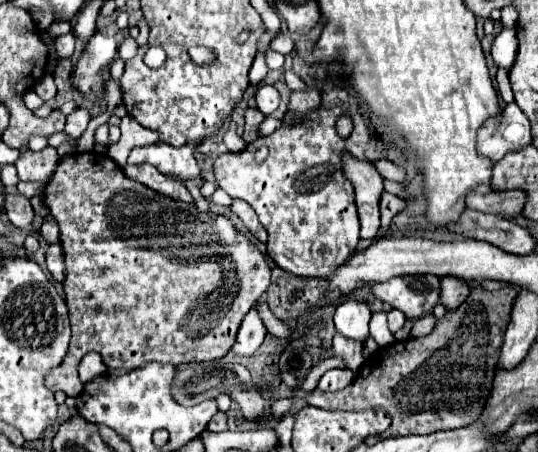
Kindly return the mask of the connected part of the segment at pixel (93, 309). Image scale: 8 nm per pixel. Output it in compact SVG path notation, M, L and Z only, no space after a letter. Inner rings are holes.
M71 154L65 156L59 164L57 170L51 178L51 182L45 188L45 204L49 208L49 214L55 216L55 220L59 222L61 228L61 248L65 252L65 264L67 264L67 278L63 282L65 288L65 302L69 308L69 318L71 318L71 344L69 350L63 358L63 362L53 368L47 376L45 376L45 386L51 392L65 392L67 396L79 396L83 382L77 376L77 364L81 362L81 358L87 352L99 352L105 366L107 368L141 368L149 362L161 362L161 364L189 364L189 362L211 362L211 360L219 360L223 358L237 336L237 330L241 326L241 320L245 318L245 314L253 308L253 304L265 294L265 290L271 284L271 268L265 262L265 256L259 252L259 248L243 234L235 228L235 224L221 216L221 214L213 214L213 212L199 212L195 204L185 204L173 198L167 198L131 178L125 176L125 172L121 170L121 166L117 162L113 162L109 156L105 154ZM231 260L231 266L225 266L225 262Z

